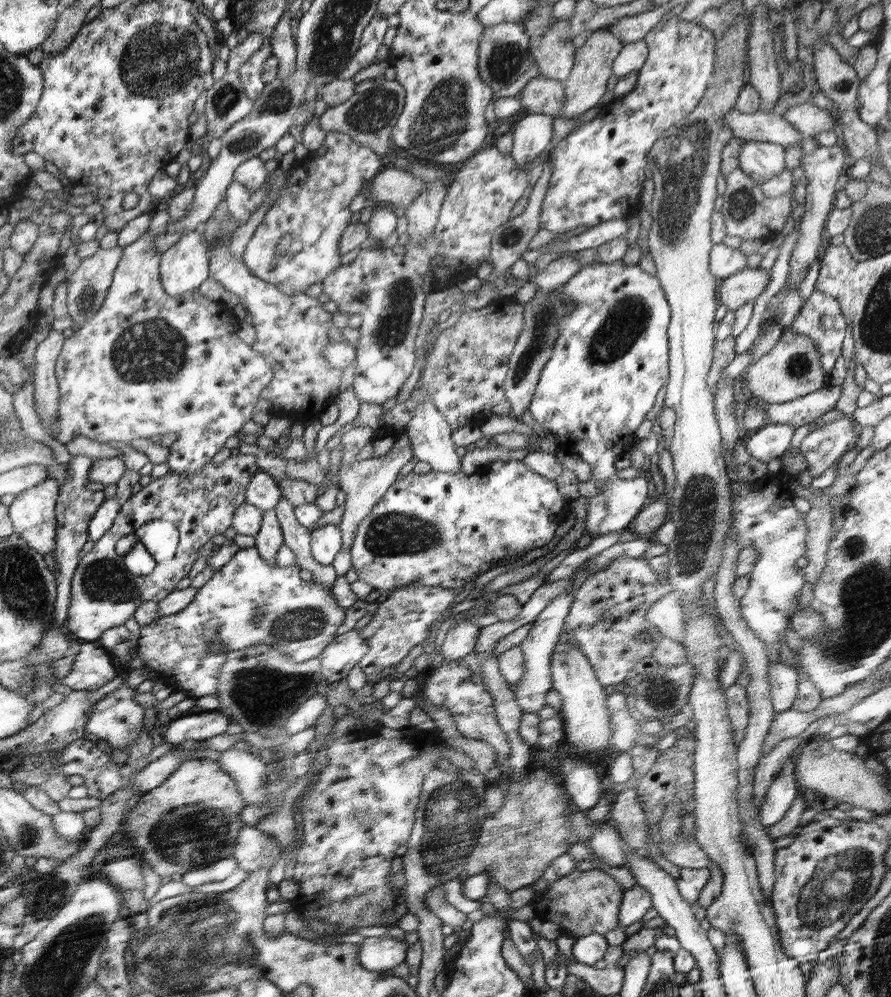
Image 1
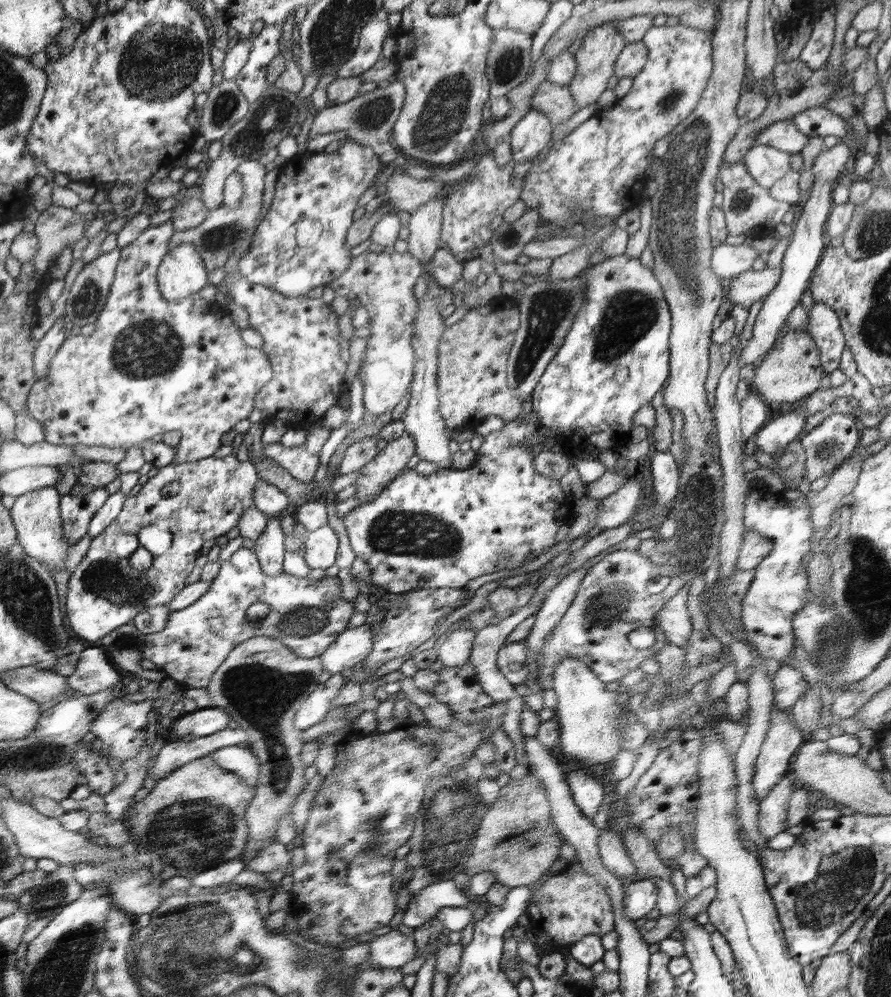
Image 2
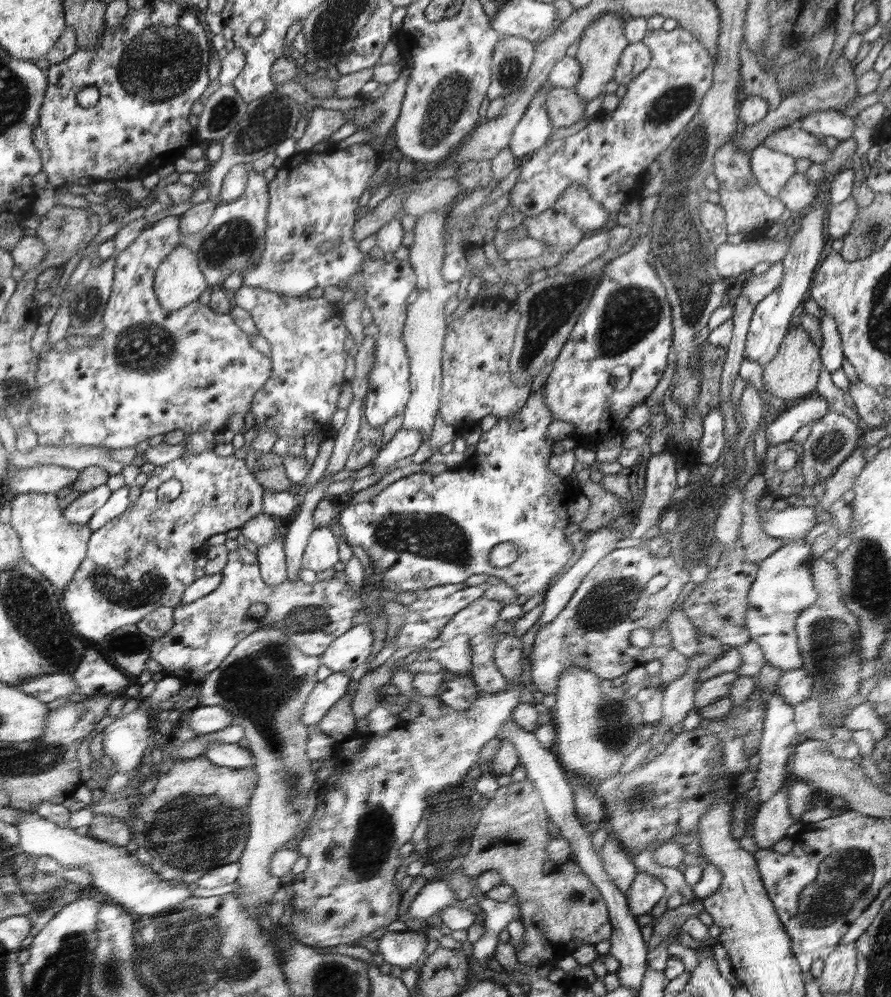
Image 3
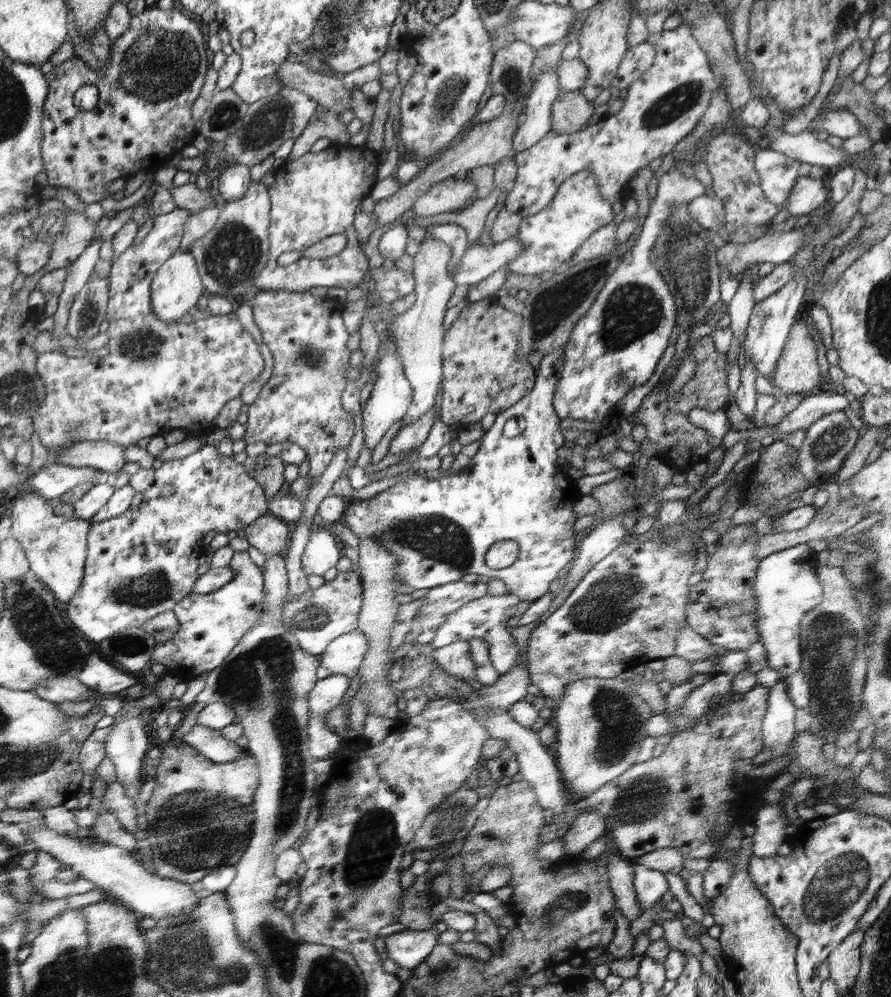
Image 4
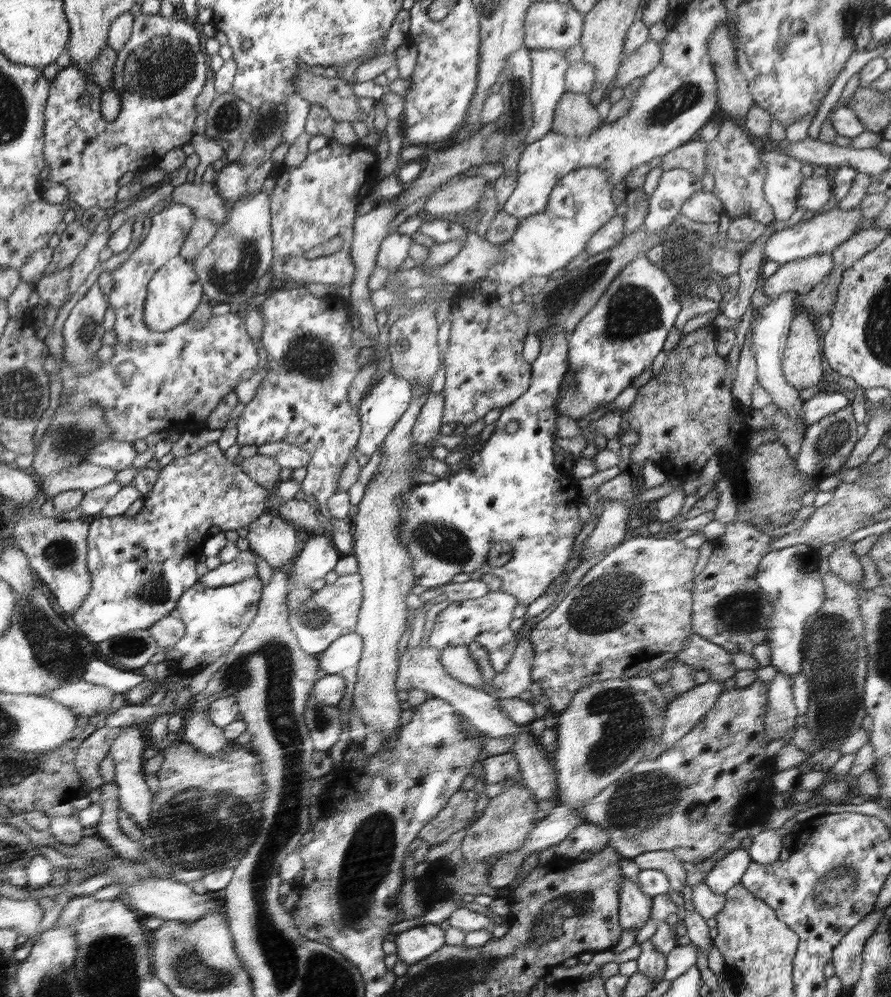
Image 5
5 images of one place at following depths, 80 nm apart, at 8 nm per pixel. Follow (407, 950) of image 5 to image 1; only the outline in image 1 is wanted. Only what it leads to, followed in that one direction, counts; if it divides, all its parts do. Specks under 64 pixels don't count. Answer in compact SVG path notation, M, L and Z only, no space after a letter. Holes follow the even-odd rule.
M386 934L381 937L366 937L359 944L359 962L368 970L382 973L405 962L408 945L404 939Z

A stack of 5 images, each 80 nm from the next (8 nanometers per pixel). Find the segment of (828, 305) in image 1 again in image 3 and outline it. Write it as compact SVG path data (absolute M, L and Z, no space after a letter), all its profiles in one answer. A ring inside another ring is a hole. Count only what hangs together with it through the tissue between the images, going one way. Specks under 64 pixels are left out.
M825 313L822 320L819 320L819 324L823 340L822 348L820 348L821 364L833 373L835 370L840 370L844 362L842 339L839 337L833 316Z

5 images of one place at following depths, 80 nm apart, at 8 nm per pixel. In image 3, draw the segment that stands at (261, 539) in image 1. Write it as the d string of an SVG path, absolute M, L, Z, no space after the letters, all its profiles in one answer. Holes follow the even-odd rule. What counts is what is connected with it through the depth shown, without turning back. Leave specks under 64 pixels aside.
M277 534L268 544L258 547L257 563L261 576L270 587L278 587L289 578L288 560L283 537Z

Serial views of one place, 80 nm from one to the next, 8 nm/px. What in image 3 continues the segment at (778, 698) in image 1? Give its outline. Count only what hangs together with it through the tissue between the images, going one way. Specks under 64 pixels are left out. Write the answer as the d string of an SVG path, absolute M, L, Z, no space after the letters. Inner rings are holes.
M802 666L796 670L787 670L781 674L774 692L782 696L782 700L790 706L798 705L811 699L813 678Z

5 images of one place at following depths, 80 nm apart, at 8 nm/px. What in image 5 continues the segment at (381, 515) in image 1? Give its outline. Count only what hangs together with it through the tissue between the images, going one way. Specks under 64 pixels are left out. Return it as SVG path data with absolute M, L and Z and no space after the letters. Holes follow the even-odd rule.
M558 331L549 335L540 335L540 354L532 366L533 380L529 389L517 398L512 405L502 411L496 421L496 427L485 445L467 458L465 471L458 471L447 477L441 477L434 483L422 483L413 488L403 502L403 524L401 524L401 543L408 548L412 558L412 570L420 589L431 590L434 587L449 585L454 576L465 572L494 574L502 580L501 591L518 600L518 605L528 607L546 594L552 580L558 578L566 560L572 554L574 540L582 530L578 516L578 480L568 469L560 468L554 462L552 446L557 436L556 411L554 402L559 394L560 385L569 368L569 339L565 332ZM508 422L518 422L518 430L513 434L506 431ZM505 542L512 547L512 558L504 566L490 566L488 553L494 544Z

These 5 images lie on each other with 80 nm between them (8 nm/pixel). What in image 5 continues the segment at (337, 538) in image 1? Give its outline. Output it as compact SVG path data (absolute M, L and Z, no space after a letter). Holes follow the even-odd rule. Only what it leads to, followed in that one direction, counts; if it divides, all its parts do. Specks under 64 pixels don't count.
M328 532L308 533L294 560L294 576L290 584L310 587L318 579L324 579L330 570L334 570L341 557Z

